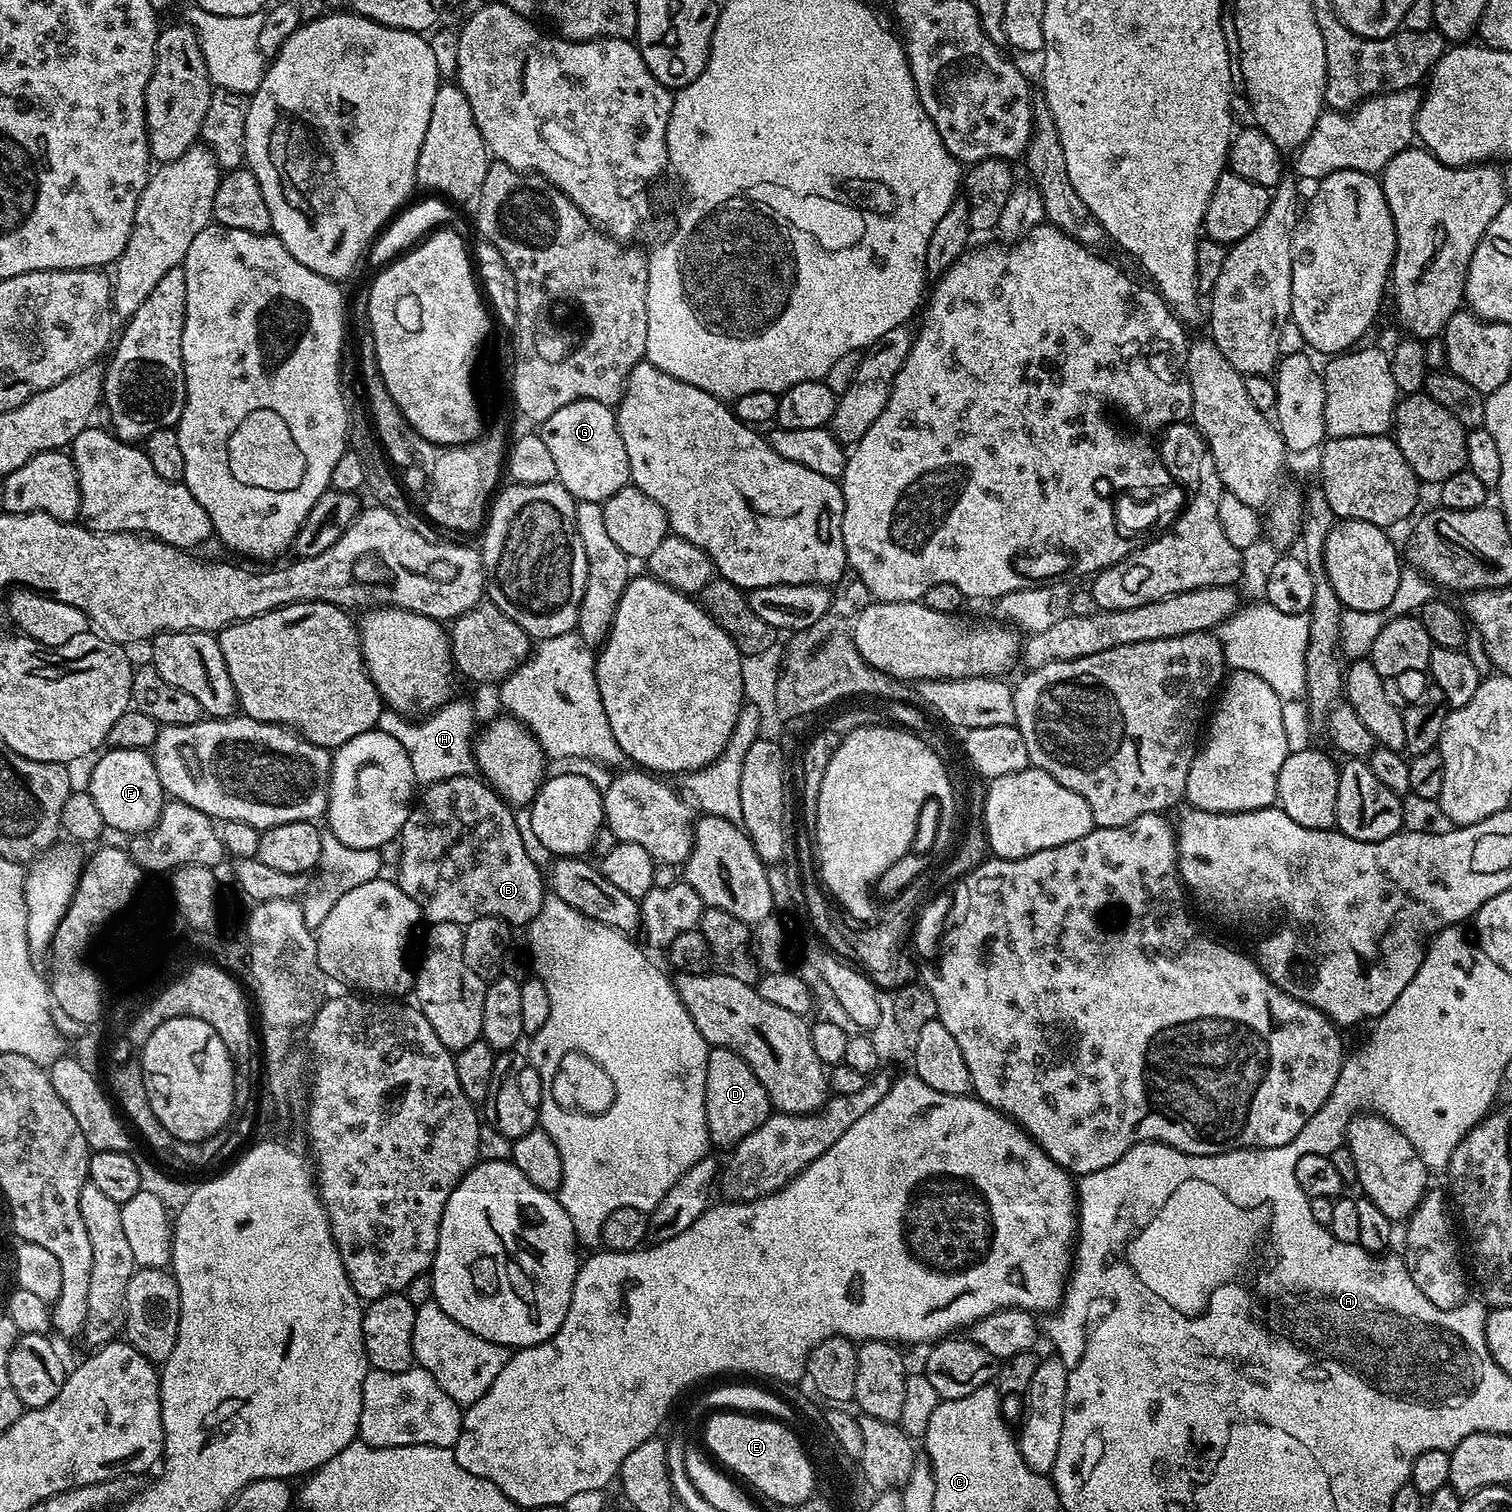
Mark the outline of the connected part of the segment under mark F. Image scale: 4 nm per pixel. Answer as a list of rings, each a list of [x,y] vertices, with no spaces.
[[[108,748],[105,756],[95,757],[96,765],[88,776],[86,791],[94,798],[105,825],[116,832],[145,832],[158,822],[166,803],[166,793],[158,778],[156,761],[145,749]]]

